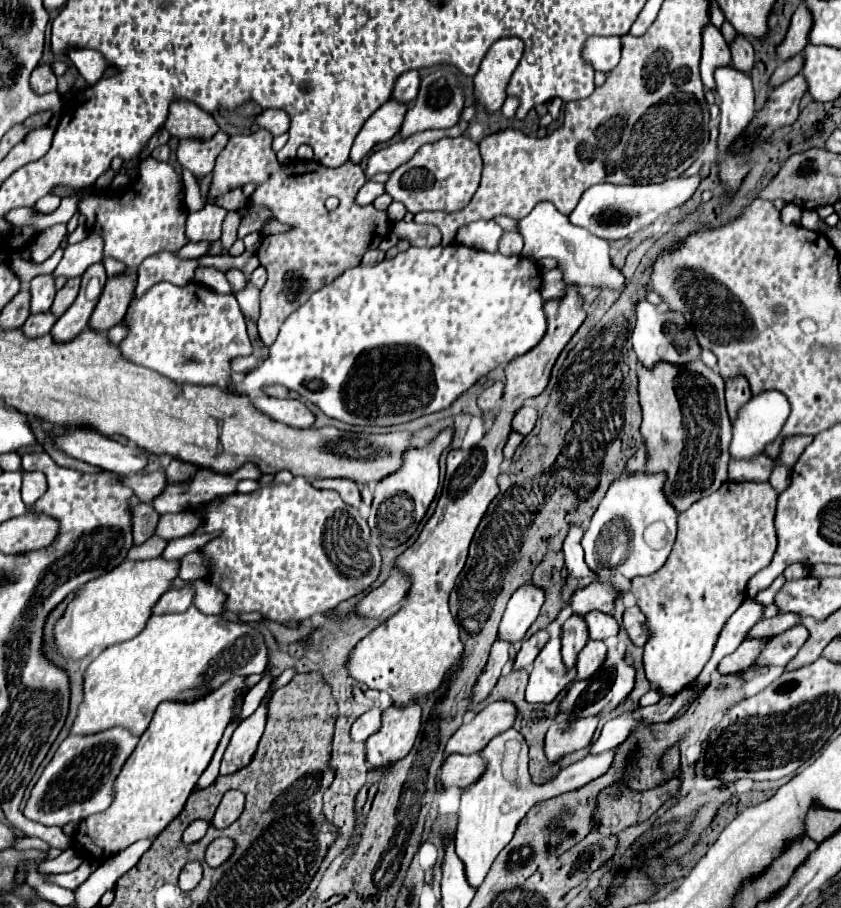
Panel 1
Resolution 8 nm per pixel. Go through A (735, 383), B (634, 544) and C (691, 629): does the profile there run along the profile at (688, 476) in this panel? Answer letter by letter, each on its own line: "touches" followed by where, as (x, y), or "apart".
A: touches (724, 400)
B: touches (663, 487)
C: touches (703, 497)

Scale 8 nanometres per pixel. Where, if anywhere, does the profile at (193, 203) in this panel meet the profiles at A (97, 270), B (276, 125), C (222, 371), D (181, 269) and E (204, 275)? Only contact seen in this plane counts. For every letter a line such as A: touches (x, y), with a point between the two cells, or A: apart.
A: apart
B: apart
C: apart
D: apart
E: apart

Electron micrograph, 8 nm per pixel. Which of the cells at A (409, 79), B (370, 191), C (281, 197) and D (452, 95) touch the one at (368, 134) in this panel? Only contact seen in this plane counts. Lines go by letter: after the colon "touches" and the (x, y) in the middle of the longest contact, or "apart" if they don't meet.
A: touches (399, 101)
B: apart
C: touches (353, 161)
D: touches (402, 120)

